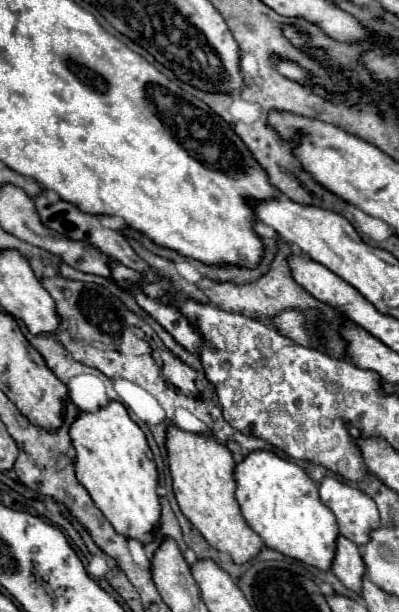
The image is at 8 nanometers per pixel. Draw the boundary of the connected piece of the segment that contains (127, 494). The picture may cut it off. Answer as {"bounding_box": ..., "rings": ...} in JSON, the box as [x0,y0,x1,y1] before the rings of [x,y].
{"bounding_box":[70,402,160,544],"rings":[[[110,402],[108,406],[100,408],[98,412],[80,412],[76,422],[70,428],[70,438],[76,450],[76,478],[88,490],[90,498],[94,500],[96,508],[104,514],[104,518],[114,526],[118,534],[124,538],[134,538],[142,544],[152,542],[152,532],[160,528],[160,498],[156,494],[158,486],[158,470],[154,464],[154,454],[146,442],[144,432],[140,426],[128,416],[124,404]]]}

